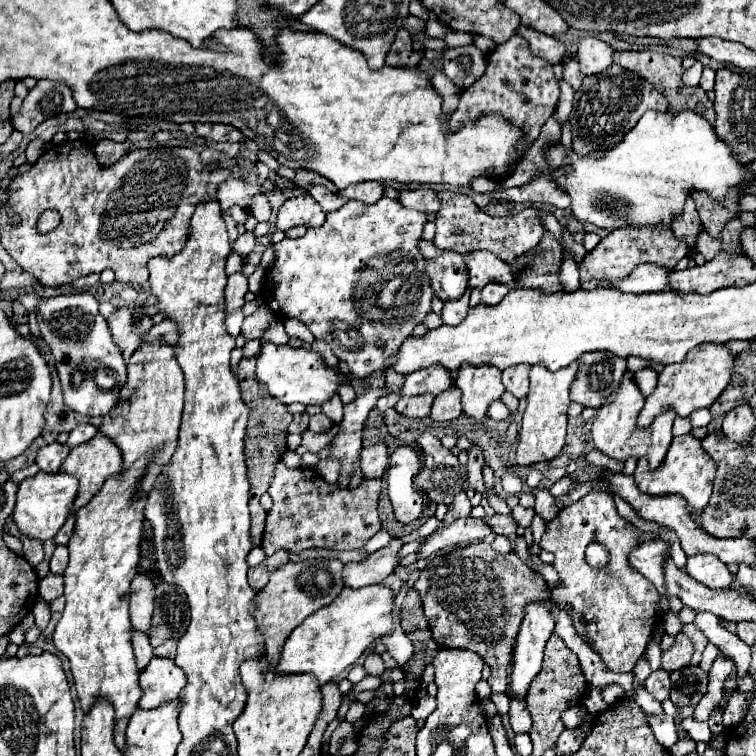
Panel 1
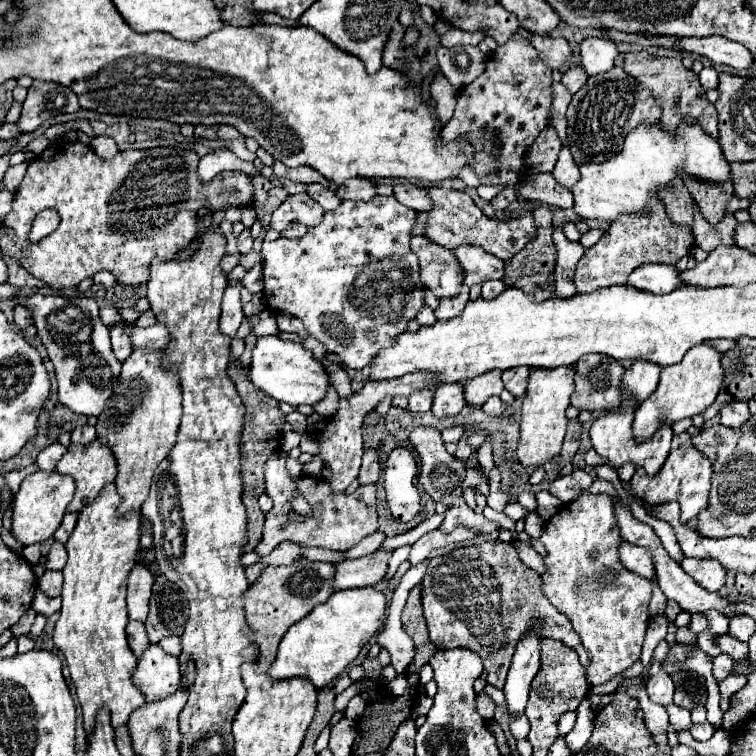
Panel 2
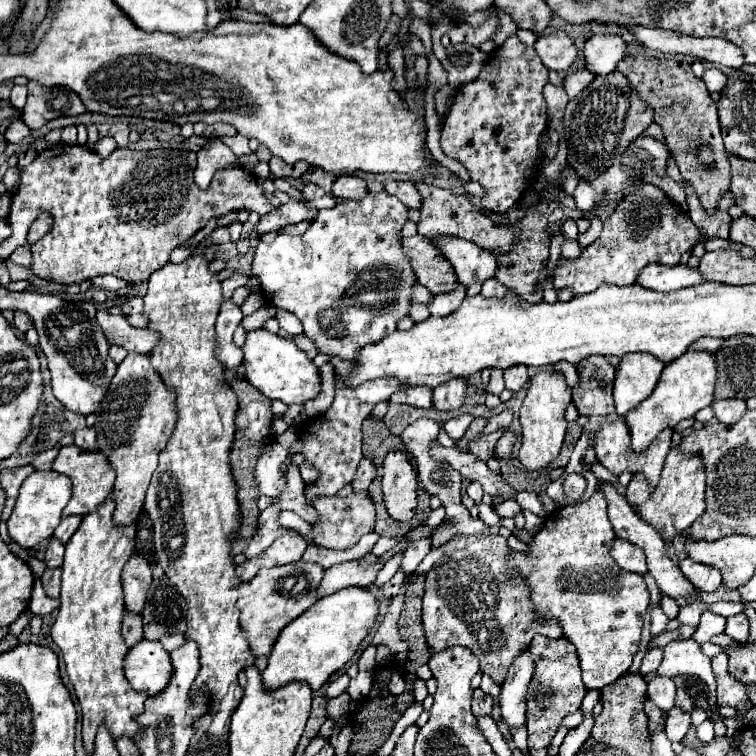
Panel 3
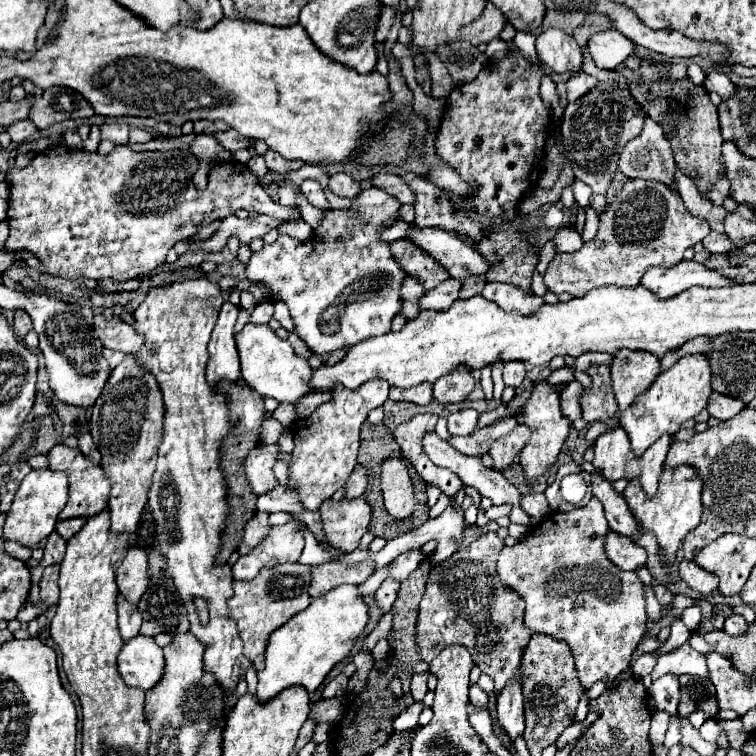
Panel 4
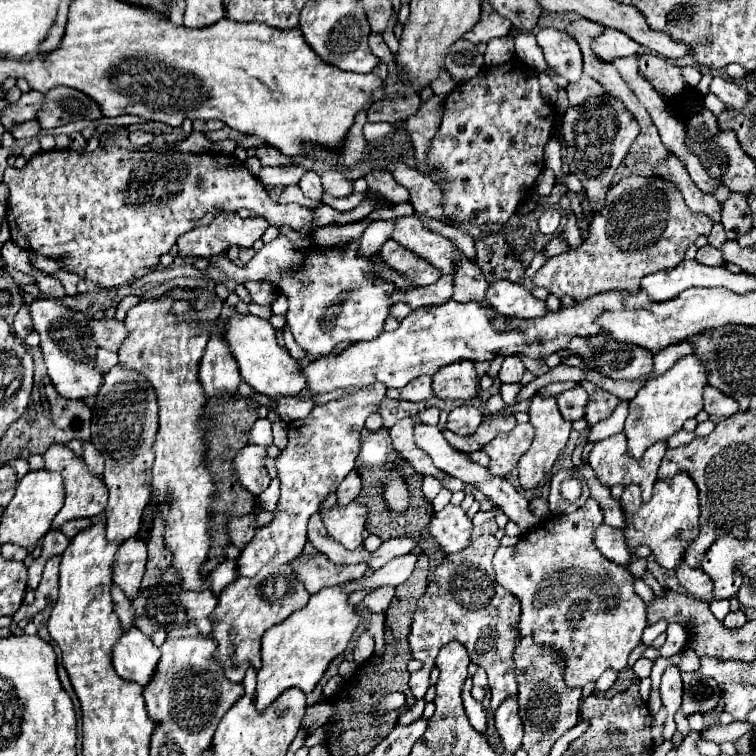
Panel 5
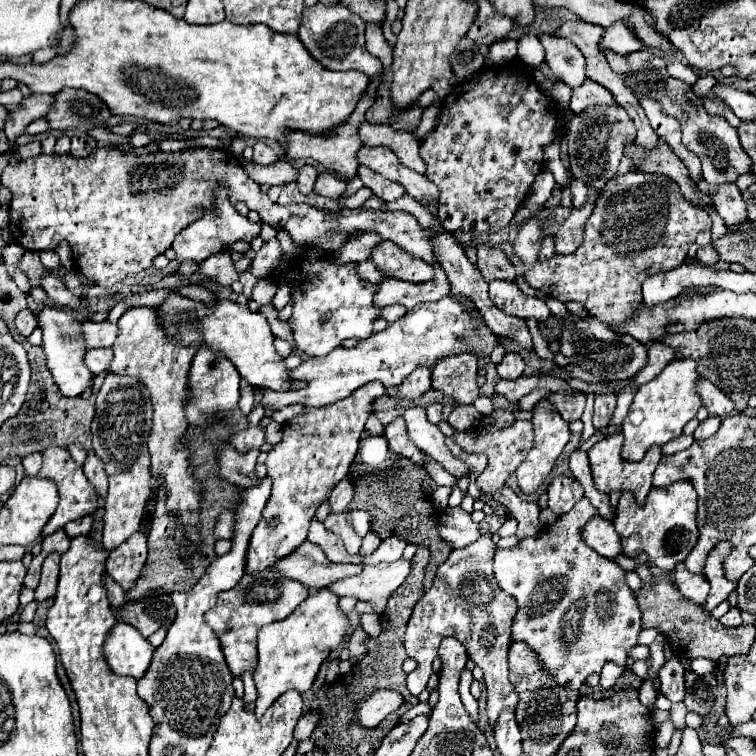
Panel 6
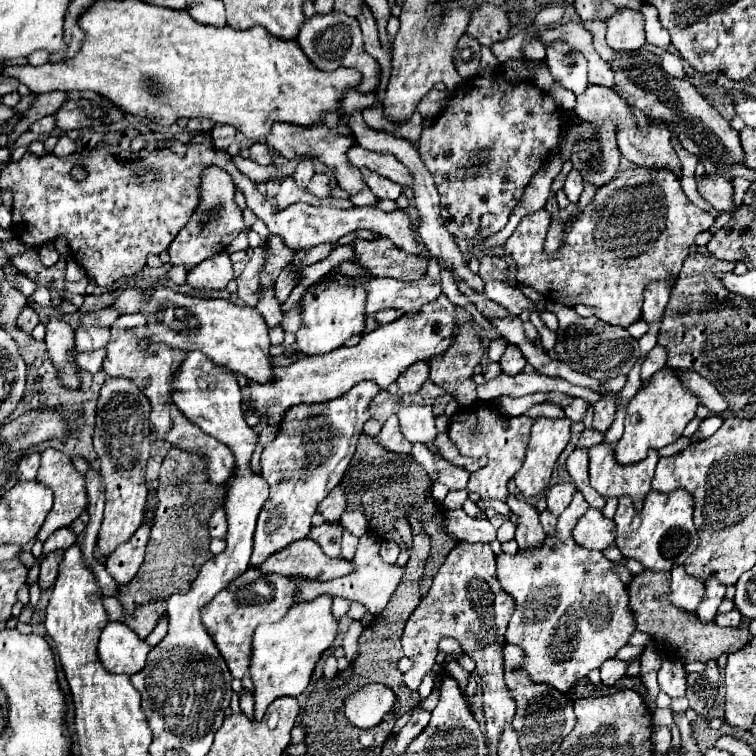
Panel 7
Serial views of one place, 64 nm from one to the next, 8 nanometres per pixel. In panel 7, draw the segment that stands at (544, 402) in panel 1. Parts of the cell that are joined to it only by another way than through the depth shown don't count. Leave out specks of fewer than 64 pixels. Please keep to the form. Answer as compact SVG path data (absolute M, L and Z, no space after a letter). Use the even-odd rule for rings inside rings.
M544 416L536 418L536 422L532 426L532 434L530 434L526 460L524 460L522 468L514 476L514 480L516 480L518 488L520 488L520 492L524 494L524 498L532 498L536 494L542 494L548 488L554 464L556 464L558 456L562 454L564 446L568 444L568 440L570 440L570 424L572 422L568 418L556 418L556 420L550 420L550 418L544 418Z

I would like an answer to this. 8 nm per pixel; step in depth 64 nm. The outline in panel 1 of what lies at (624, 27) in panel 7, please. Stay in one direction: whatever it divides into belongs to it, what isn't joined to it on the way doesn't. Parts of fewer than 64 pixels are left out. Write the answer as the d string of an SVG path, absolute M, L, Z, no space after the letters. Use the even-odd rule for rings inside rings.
M586 36L578 44L578 62L582 74L600 74L612 64L612 46L602 42L600 38Z

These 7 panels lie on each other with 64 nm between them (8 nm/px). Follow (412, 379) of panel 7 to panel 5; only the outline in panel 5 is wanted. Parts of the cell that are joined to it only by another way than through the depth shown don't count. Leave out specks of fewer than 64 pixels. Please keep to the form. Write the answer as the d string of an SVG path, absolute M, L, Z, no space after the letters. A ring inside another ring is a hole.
M422 376L420 380L412 380L408 388L400 390L400 400L410 400L410 402L422 402L432 396L432 378Z

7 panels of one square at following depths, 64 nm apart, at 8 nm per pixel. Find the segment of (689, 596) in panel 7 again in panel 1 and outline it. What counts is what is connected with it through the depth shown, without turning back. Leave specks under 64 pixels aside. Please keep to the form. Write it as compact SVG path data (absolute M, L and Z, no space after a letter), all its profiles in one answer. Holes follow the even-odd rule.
M690 556L686 572L708 588L730 588L734 582L732 570L716 556Z

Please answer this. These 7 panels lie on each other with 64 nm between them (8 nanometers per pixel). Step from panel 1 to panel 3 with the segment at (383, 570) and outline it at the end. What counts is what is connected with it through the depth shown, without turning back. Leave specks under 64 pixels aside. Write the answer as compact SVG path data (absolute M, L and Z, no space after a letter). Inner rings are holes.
M366 554L360 560L336 564L326 570L324 580L320 584L320 596L334 594L334 592L348 588L348 586L368 588L374 584L376 574L382 570L382 566L384 564L382 564L380 556L374 556L374 554Z

